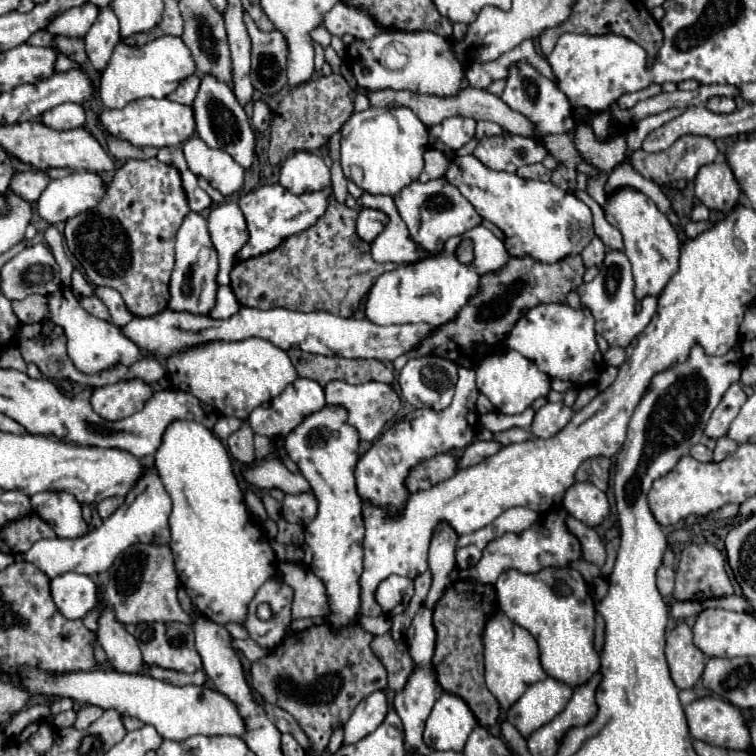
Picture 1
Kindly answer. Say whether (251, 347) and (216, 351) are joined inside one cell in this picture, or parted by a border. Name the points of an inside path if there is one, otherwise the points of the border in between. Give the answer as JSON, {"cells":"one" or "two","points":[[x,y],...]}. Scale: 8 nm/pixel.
{"cells":"one","points":[[233,351]]}

